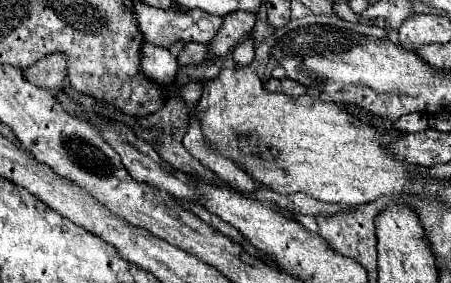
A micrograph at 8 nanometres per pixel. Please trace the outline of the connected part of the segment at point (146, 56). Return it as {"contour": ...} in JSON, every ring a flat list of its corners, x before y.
{"contour":[[143,43,141,49,141,69,143,75,151,81,169,85,177,73,177,59,163,47,155,47,151,43]]}

